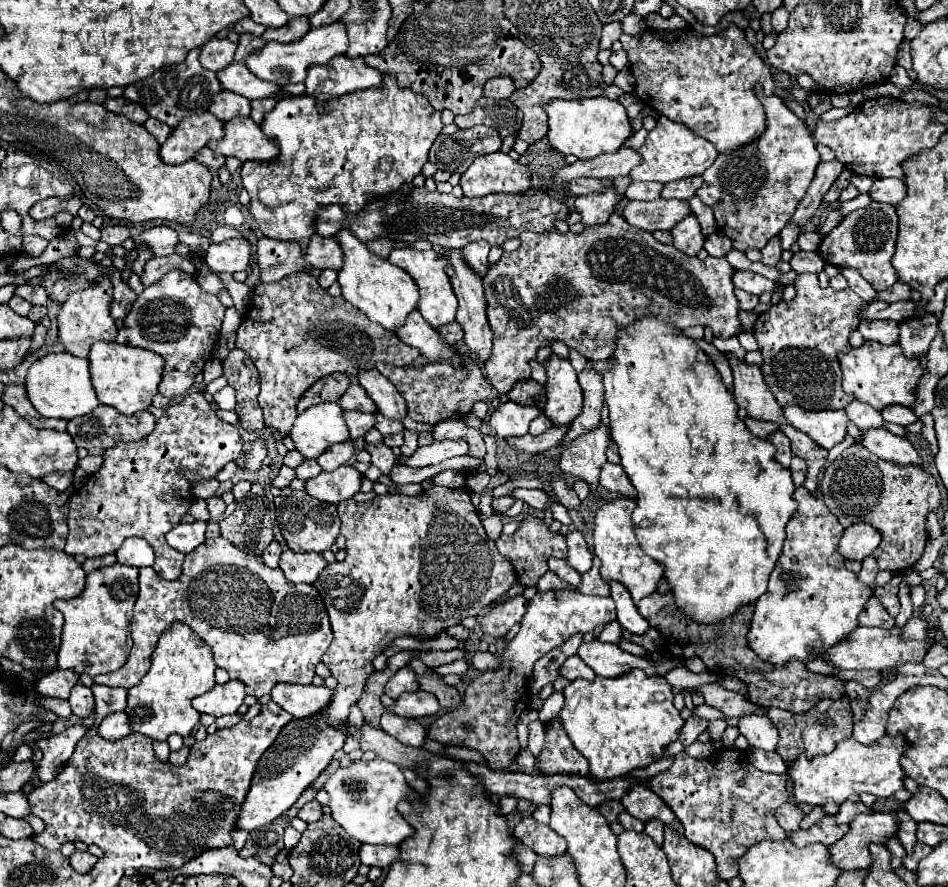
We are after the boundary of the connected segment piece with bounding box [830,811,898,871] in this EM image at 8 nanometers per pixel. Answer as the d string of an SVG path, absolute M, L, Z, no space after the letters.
M894 811L860 813L850 823L850 831L830 847L832 861L842 871L860 869L860 867L868 869L872 861L868 843L884 845L888 839L896 837L896 831L898 831L898 817Z

